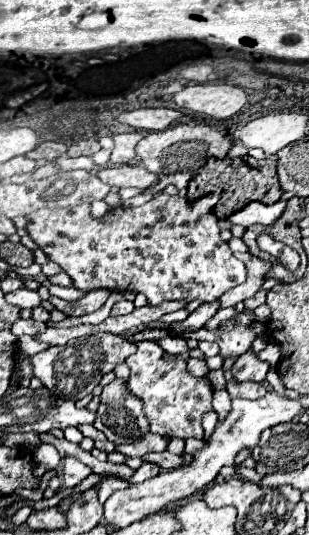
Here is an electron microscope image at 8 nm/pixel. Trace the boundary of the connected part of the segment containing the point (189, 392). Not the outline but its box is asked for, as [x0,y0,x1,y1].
[126,342,212,440]

